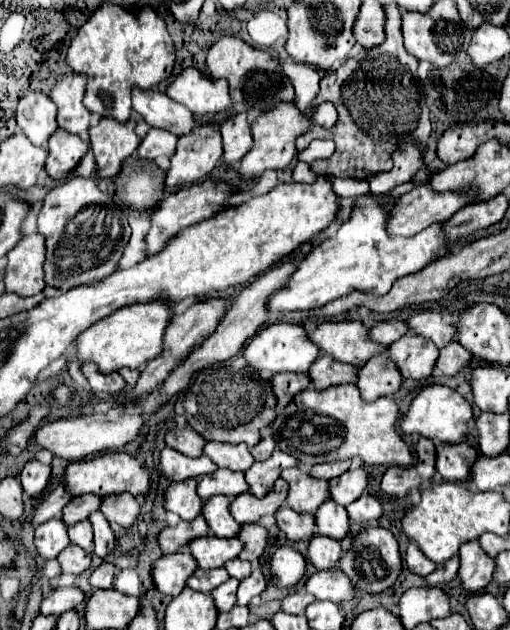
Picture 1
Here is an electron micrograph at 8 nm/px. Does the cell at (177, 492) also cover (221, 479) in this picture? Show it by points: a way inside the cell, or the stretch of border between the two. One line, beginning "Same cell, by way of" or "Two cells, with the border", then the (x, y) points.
Two cells, with the border (198, 478), (198, 485), (196, 490), (199, 494), (199, 497), (202, 498), (202, 500), (204, 500)

